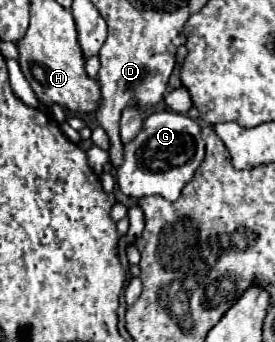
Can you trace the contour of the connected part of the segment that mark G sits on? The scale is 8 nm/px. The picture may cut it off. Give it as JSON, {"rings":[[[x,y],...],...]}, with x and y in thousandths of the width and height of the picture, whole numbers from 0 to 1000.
{"rings":[[[564,327],[549,333],[520,380],[491,409],[447,433],[447,480],[425,491],[425,538],[455,573],[593,573],[600,585],[644,585],[665,544],[695,526],[695,509],[724,491],[745,456],[745,415],[731,404],[731,368],[716,351],[651,327]]]}

